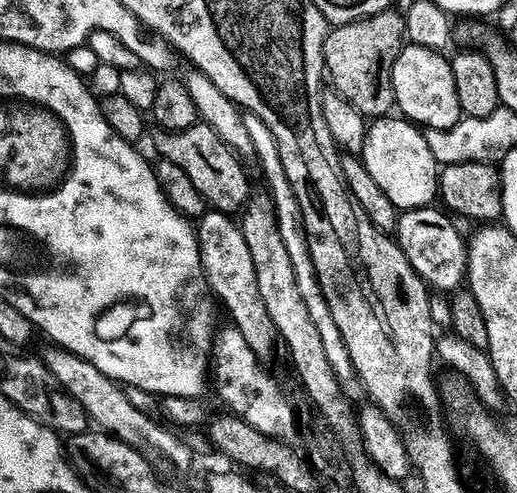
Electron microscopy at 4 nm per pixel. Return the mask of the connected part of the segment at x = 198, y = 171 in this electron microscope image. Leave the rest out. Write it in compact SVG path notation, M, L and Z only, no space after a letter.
M198 120L195 125L186 130L161 132L158 135L158 155L171 160L171 164L179 164L179 168L183 168L187 176L191 176L191 184L199 188L199 192L212 209L233 216L250 201L249 178L245 175L246 167L234 153L234 149L225 143L208 123Z

